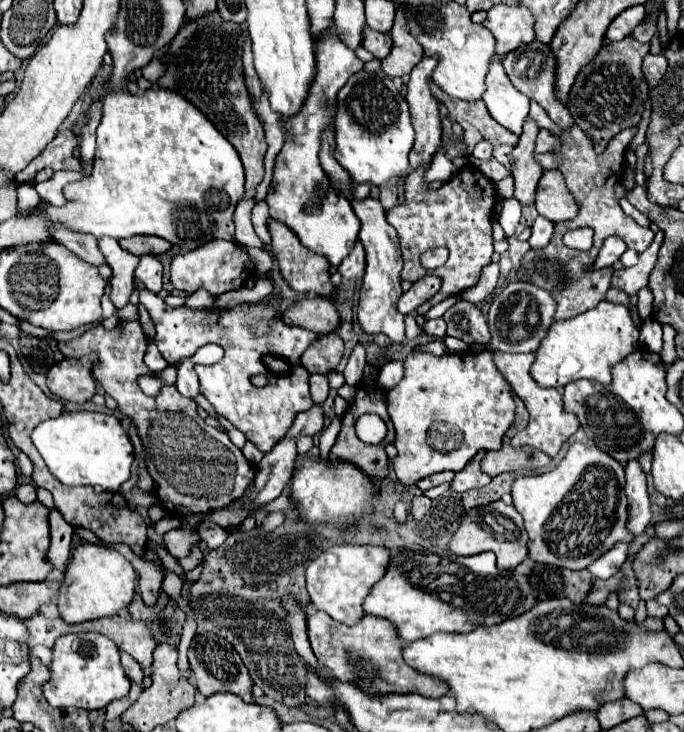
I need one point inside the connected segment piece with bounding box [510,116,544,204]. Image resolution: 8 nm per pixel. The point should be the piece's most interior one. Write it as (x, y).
(526, 171)

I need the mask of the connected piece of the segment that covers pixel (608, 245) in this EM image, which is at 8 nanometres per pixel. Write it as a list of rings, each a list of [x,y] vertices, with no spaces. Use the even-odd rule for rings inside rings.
[[[608,236],[600,254],[598,254],[598,260],[588,270],[598,270],[598,268],[604,268],[604,266],[612,266],[622,256],[624,250],[626,250],[626,242],[620,236]]]

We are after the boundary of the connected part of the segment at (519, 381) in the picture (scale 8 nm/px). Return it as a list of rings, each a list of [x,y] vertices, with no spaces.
[[[492,352],[496,368],[502,372],[502,376],[510,382],[512,390],[516,392],[516,396],[526,404],[528,414],[530,414],[530,422],[526,426],[526,434],[516,434],[512,438],[512,446],[532,446],[536,450],[542,450],[550,456],[556,456],[562,442],[568,440],[580,426],[576,414],[566,412],[564,410],[564,400],[562,400],[562,392],[552,388],[540,388],[532,378],[530,378],[530,364],[534,362],[534,354],[506,354],[506,352]]]

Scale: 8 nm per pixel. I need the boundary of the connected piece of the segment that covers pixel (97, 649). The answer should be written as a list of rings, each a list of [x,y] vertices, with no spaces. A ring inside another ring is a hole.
[[[98,632],[84,634],[66,634],[60,636],[52,648],[52,676],[44,686],[44,698],[54,708],[86,708],[100,710],[106,708],[112,700],[124,698],[130,692],[130,680],[120,666],[118,646]]]

